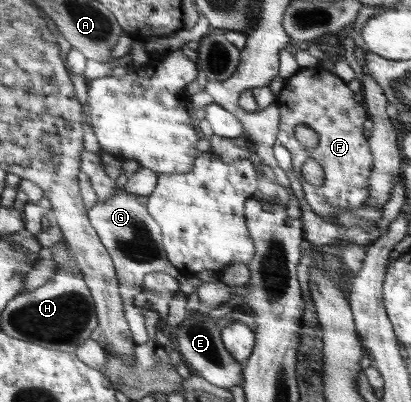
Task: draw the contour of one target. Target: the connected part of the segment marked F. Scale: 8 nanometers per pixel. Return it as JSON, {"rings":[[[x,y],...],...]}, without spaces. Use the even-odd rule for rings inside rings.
{"rings":[[[317,64],[314,68],[300,68],[287,78],[286,86],[273,100],[280,110],[277,140],[291,151],[293,170],[300,181],[305,199],[311,209],[321,217],[328,219],[329,205],[332,203],[342,210],[360,208],[369,198],[368,185],[371,170],[374,168],[374,155],[371,153],[369,140],[362,134],[362,126],[368,120],[366,110],[354,100],[352,90],[332,71]],[[301,124],[318,133],[318,144],[307,147],[298,142],[295,128]],[[308,159],[316,161],[324,170],[324,184],[312,186],[300,176],[300,167]]]}

